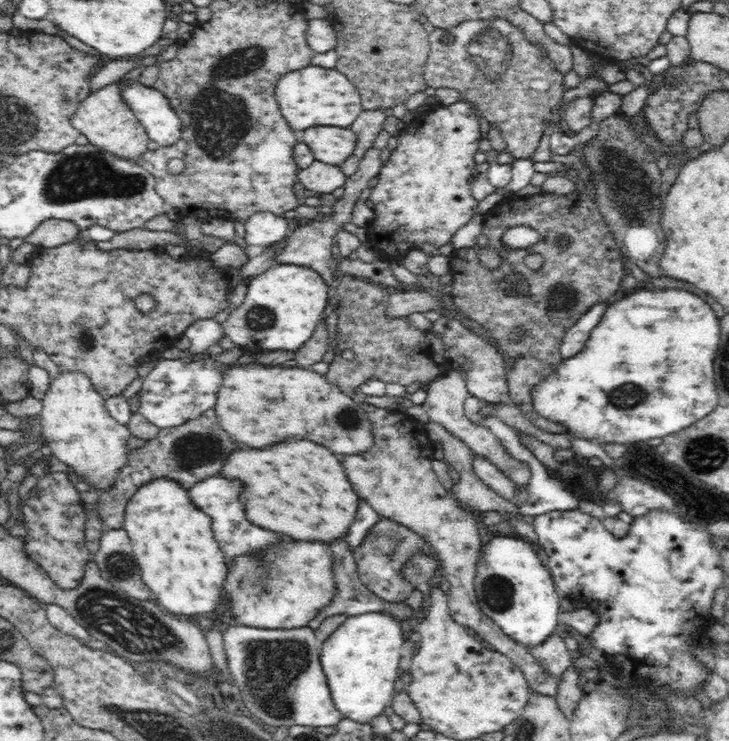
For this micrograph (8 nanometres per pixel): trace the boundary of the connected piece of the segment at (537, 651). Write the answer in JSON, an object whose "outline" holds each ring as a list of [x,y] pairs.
{"outline":[[[550,634],[538,646],[524,646],[527,651],[551,674],[559,677],[572,662],[570,652],[564,643],[564,636]]]}

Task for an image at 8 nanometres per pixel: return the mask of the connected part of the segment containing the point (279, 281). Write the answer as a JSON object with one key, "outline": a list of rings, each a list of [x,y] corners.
{"outline":[[[274,264],[249,282],[244,302],[221,323],[223,333],[234,345],[241,346],[248,352],[258,352],[258,350],[294,352],[309,341],[324,315],[325,306],[329,303],[328,287],[320,273],[310,266]]]}

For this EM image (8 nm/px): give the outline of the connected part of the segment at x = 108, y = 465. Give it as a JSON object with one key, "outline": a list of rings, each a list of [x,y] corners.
{"outline":[[[86,374],[56,375],[42,403],[42,435],[56,461],[66,464],[83,488],[108,491],[116,482],[118,472],[128,464],[130,429],[113,419],[104,406],[104,398],[94,392]]]}

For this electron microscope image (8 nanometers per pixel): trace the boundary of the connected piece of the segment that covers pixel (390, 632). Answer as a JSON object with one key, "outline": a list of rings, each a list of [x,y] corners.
{"outline":[[[376,612],[348,617],[348,620],[341,624],[332,636],[321,642],[319,660],[323,666],[323,673],[327,677],[331,700],[334,701],[335,708],[342,713],[342,716],[364,724],[373,716],[389,710],[390,702],[400,688],[398,669],[405,641],[401,621],[392,614]]]}

